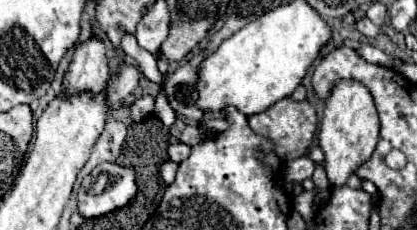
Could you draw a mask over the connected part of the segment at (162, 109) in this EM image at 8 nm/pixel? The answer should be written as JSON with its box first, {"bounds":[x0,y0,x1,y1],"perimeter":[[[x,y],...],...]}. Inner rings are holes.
{"bounds":[155,90,176,127],"perimeter":[[[163,90],[155,100],[155,116],[167,127],[170,127],[176,120],[176,114],[170,107]]]}

